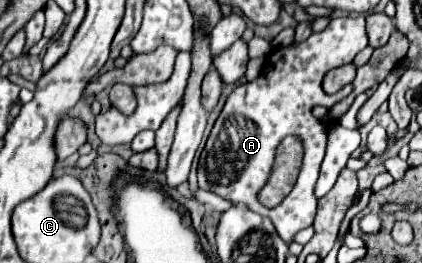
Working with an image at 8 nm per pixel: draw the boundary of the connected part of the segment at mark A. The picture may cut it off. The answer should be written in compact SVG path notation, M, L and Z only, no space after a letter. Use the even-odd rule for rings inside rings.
M332 17L330 25L320 31L320 33L312 33L306 41L302 43L292 43L288 47L272 47L270 55L266 55L262 73L248 83L236 85L234 91L228 95L224 109L220 113L220 117L216 119L212 133L206 141L206 147L200 155L200 163L198 163L198 187L204 191L212 191L216 195L220 195L222 199L228 199L230 203L246 203L252 211L266 215L272 219L278 235L290 243L292 237L300 231L312 225L314 215L316 215L316 197L314 197L314 185L320 173L320 165L324 159L324 149L326 149L326 129L316 121L316 117L312 115L312 107L314 105L326 105L332 107L334 103L338 103L340 99L348 97L352 93L352 85L346 85L342 91L334 93L334 95L326 95L322 89L322 79L330 69L336 69L340 65L346 65L350 61L354 61L354 57L368 45L368 37L366 37L366 27L364 27L364 17ZM286 135L298 135L302 139L304 147L304 156L300 177L292 189L292 193L276 207L276 209L266 209L264 205L258 203L258 191L266 185L266 179L272 173L272 163L274 163L274 151L278 147L278 143L286 137Z

